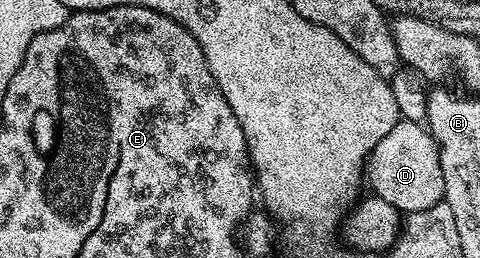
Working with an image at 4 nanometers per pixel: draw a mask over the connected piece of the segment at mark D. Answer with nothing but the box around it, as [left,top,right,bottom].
[366,118,444,213]

